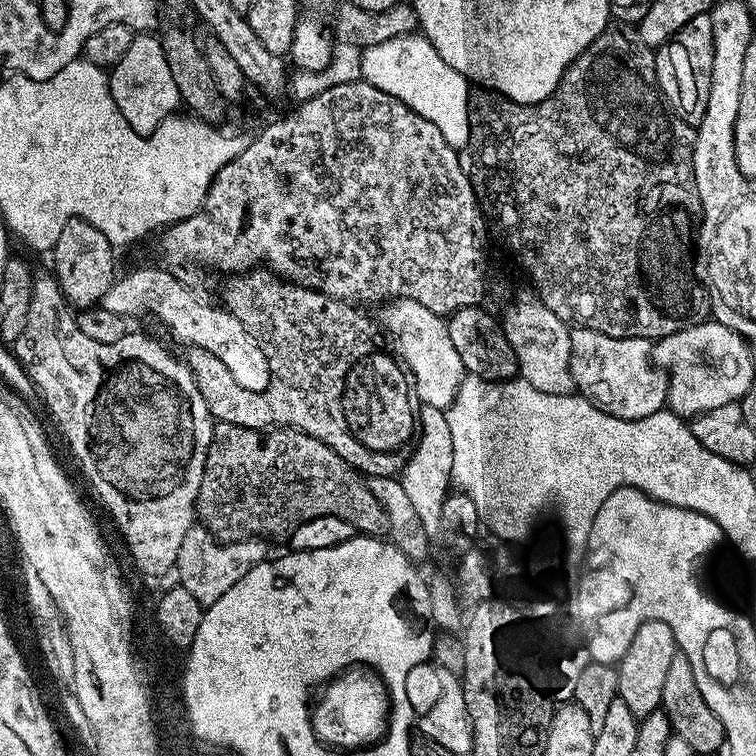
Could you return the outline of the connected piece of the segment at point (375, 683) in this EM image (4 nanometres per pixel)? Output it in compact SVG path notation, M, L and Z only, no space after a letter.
M353 664L351 668L338 673L326 682L321 682L317 678L316 685L308 684L308 693L304 700L304 721L308 723L308 732L312 732L312 744L327 744L333 750L339 750L339 748L356 750L361 745L365 748L375 748L382 738L380 688L382 692L380 673L366 664Z

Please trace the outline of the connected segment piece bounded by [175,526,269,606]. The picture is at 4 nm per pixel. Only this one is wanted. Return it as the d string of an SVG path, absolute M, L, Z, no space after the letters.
M202 526L186 530L182 547L178 550L175 568L180 575L179 587L190 590L202 605L218 602L234 582L242 582L269 555L269 545L263 540L243 540L233 544L221 544Z

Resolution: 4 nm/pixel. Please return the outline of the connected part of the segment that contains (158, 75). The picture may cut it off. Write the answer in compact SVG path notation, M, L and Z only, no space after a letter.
M134 38L128 53L122 54L119 62L112 65L108 72L108 85L117 112L138 134L155 132L181 107L178 86L174 86L170 66L166 66L166 58L156 38Z

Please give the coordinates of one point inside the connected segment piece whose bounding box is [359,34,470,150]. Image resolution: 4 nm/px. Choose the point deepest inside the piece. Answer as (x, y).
(408, 68)

